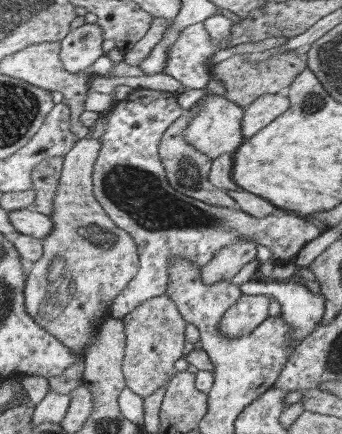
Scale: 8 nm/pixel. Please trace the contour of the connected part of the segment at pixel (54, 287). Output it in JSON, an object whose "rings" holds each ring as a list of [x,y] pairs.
{"rings":[[[111,94],[112,101],[108,108],[99,113],[96,123],[89,127],[88,133],[73,145],[64,156],[58,187],[56,188],[53,212],[49,215],[53,221],[53,230],[42,239],[43,254],[34,262],[33,269],[26,276],[24,301],[26,313],[47,332],[52,334],[61,344],[69,349],[85,354],[98,335],[98,328],[111,318],[110,304],[125,288],[140,269],[140,260],[135,241],[123,229],[119,228],[105,209],[99,205],[93,193],[92,172],[97,160],[101,141],[100,136],[106,129],[106,118],[109,109],[119,100]]]}

